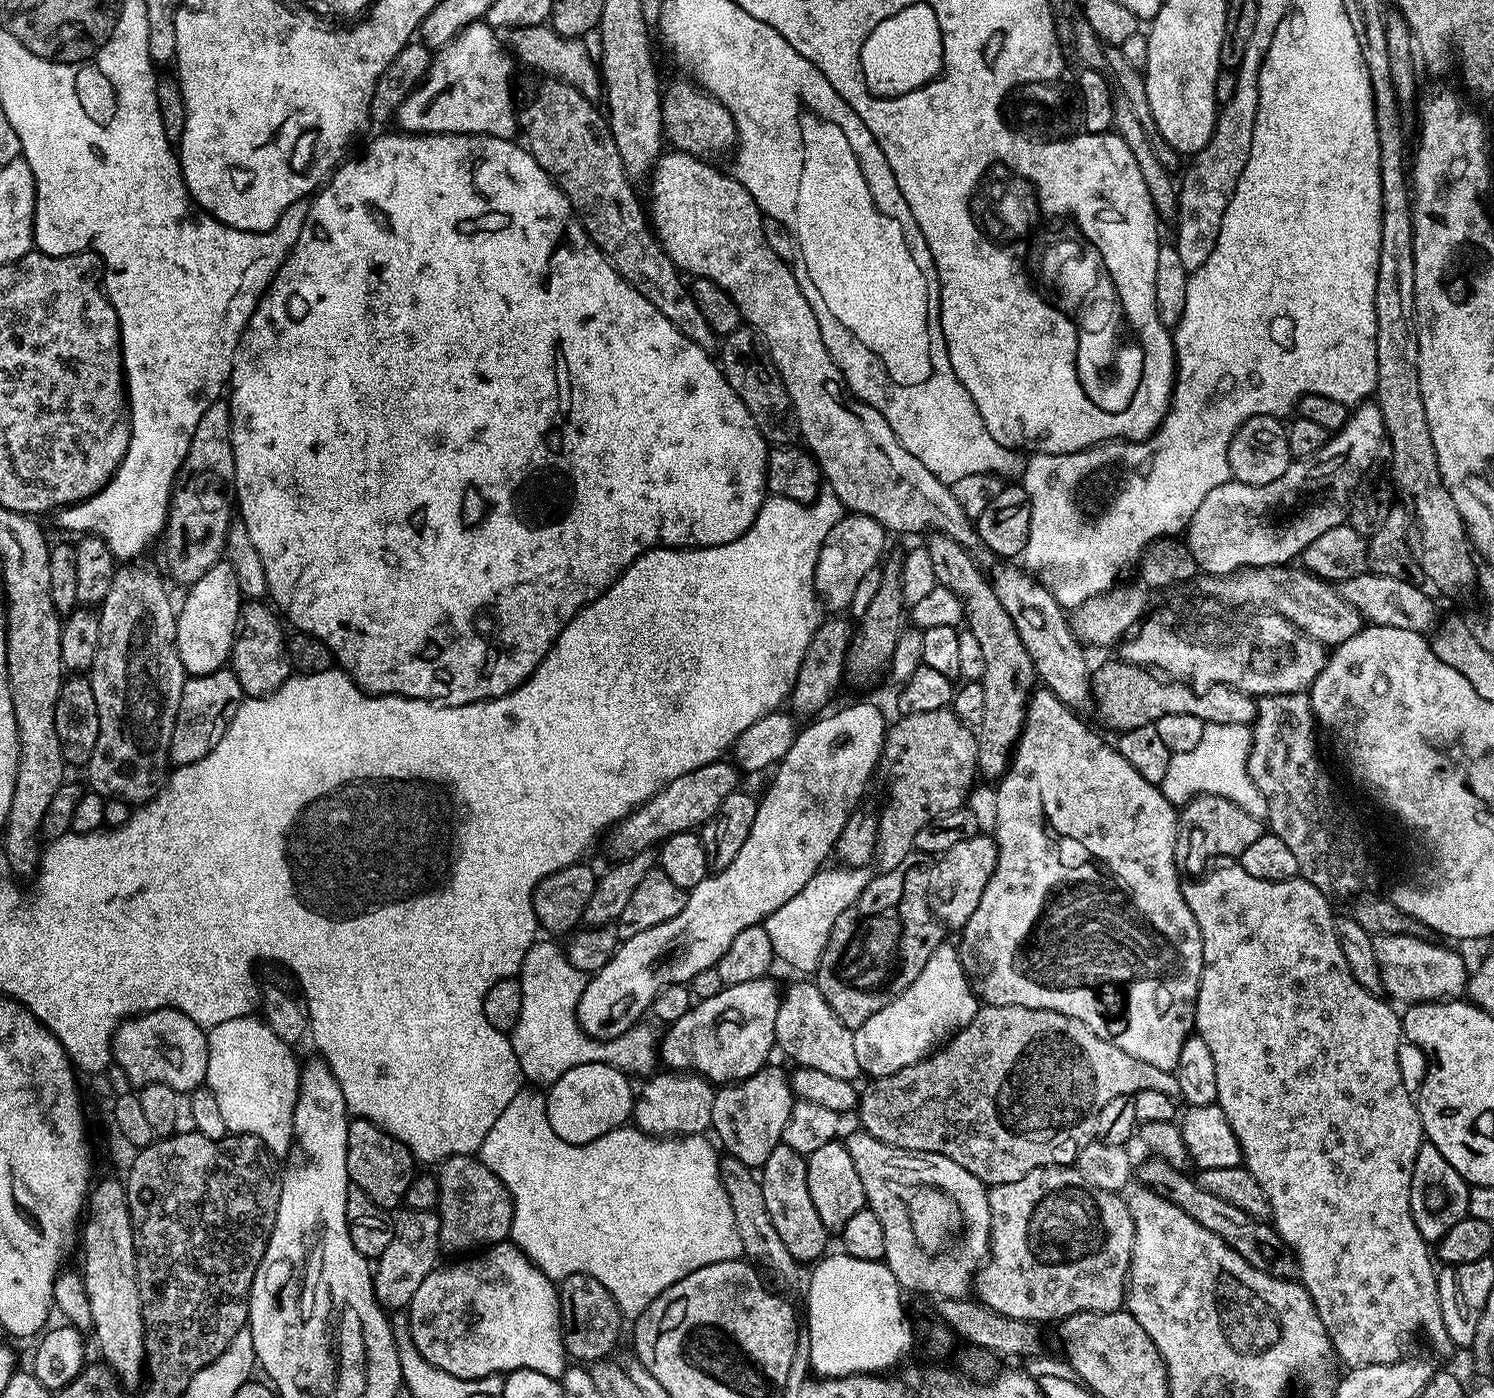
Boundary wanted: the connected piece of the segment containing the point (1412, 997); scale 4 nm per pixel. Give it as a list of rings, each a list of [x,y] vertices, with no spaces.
[[[1377,936],[1372,949],[1378,962],[1384,992],[1393,1001],[1405,1000],[1405,1005],[1447,1002],[1465,995],[1470,968],[1452,948],[1431,944],[1420,936]]]

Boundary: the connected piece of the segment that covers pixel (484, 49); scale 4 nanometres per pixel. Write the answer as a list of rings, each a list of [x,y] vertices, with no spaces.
[[[487,22],[467,24],[455,38],[435,49],[428,61],[428,70],[419,84],[397,106],[394,120],[408,134],[447,134],[454,136],[497,136],[512,140],[518,132],[518,108],[512,105],[512,88],[508,85],[509,53],[498,35],[497,29]]]

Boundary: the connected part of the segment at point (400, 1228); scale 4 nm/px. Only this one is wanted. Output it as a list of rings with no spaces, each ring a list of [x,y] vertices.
[[[404,1210],[394,1220],[392,1241],[374,1264],[372,1289],[376,1292],[376,1301],[381,1306],[405,1308],[411,1305],[418,1286],[433,1275],[437,1267],[436,1255],[442,1252],[440,1247],[440,1217],[435,1211],[415,1212]]]

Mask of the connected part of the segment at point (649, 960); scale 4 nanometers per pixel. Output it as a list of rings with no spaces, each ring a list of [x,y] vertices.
[[[852,704],[849,708],[840,708],[837,712],[831,712],[829,711],[819,718],[813,719],[809,723],[813,723],[809,728],[801,727],[796,733],[796,740],[790,746],[789,752],[775,765],[772,773],[776,773],[772,776],[772,785],[765,790],[764,797],[762,795],[759,797],[756,813],[754,814],[754,826],[750,826],[750,834],[746,834],[746,842],[742,845],[742,850],[738,850],[738,855],[734,857],[734,862],[730,862],[730,866],[726,866],[726,870],[709,874],[702,882],[698,882],[698,886],[694,886],[688,892],[688,901],[681,912],[623,941],[617,947],[616,953],[608,959],[606,966],[602,966],[599,972],[595,973],[587,981],[584,993],[578,1002],[576,1016],[582,1031],[588,1036],[598,1040],[613,1040],[616,1036],[622,1035],[622,1033],[641,1019],[639,1016],[643,1012],[647,1013],[651,1009],[652,1000],[655,999],[661,990],[672,984],[687,985],[695,976],[702,974],[702,970],[716,967],[716,963],[722,958],[722,954],[726,954],[726,950],[730,950],[730,942],[734,942],[734,938],[738,938],[738,934],[742,934],[742,930],[746,930],[755,924],[763,925],[768,916],[774,914],[774,910],[778,910],[778,906],[786,906],[786,902],[790,902],[790,898],[794,898],[794,894],[798,894],[798,890],[802,890],[802,886],[806,886],[806,882],[810,882],[810,878],[814,878],[817,872],[821,871],[829,863],[842,830],[848,825],[848,820],[857,811],[856,803],[863,798],[864,787],[867,786],[868,779],[872,776],[872,771],[874,773],[877,771],[880,754],[884,750],[884,734],[886,731],[883,714],[872,704]]]

